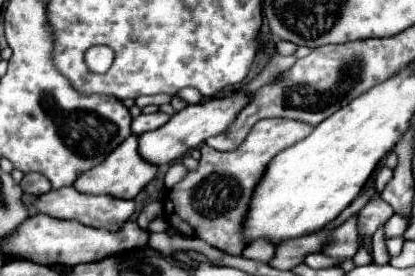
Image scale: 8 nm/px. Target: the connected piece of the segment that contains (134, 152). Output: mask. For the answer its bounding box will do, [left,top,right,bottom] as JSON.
[74,135,156,199]

